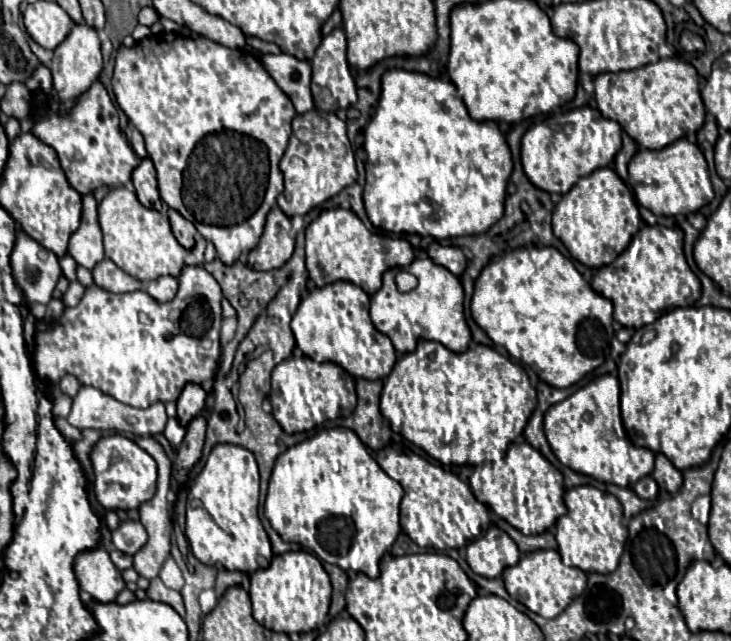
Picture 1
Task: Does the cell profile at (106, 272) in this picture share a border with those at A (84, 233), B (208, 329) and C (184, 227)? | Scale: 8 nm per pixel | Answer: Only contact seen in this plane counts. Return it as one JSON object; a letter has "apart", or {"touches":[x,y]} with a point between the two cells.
{"A":{"touches":[98,263]},"B":{"touches":[117,292]},"C":"apart"}

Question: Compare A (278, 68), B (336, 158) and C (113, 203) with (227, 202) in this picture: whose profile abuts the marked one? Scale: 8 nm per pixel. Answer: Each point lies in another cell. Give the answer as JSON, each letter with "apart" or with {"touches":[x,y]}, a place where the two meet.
{"A":{"touches":[278,85]},"B":{"touches":[281,158]},"C":{"touches":[202,236]}}

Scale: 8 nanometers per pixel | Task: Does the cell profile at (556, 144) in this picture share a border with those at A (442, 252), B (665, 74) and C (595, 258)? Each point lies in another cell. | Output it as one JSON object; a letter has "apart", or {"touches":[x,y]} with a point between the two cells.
{"A":"apart","B":{"touches":[608,118]},"C":{"touches":[568,191]}}

